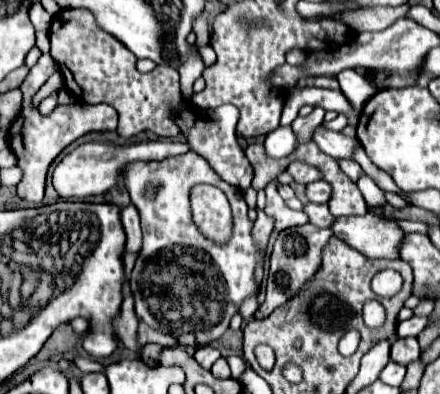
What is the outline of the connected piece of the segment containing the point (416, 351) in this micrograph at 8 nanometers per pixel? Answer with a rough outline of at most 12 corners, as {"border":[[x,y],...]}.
{"border":[[396,338],[390,358],[408,366],[420,358],[416,338]]}

